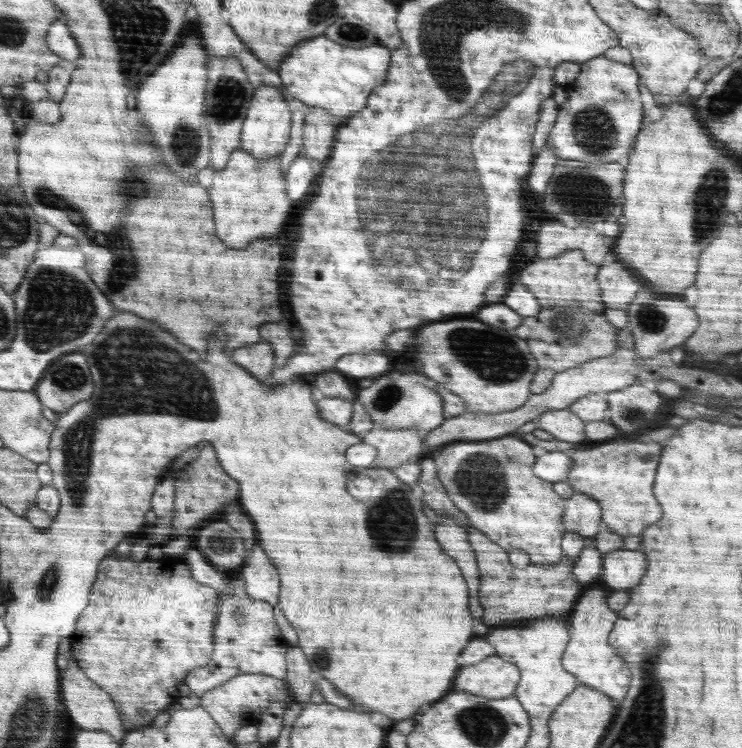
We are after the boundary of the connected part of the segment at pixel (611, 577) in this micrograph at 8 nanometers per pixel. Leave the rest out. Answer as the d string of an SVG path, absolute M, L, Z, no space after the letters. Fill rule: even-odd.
M618 549L603 555L601 584L614 591L638 587L646 572L646 558L639 550Z

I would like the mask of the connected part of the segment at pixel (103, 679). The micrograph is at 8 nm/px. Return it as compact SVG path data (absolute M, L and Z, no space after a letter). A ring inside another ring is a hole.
M114 549L108 560L100 563L100 578L92 587L92 598L74 634L68 637L72 643L68 653L104 692L111 693L128 730L138 730L151 726L156 714L164 712L162 706L176 704L181 698L178 684L191 671L208 664L221 596L214 588L196 582L184 560L134 564L112 552Z

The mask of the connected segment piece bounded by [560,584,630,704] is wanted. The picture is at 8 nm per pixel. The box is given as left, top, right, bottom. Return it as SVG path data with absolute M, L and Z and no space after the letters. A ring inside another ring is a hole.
M599 585L584 589L579 603L575 604L574 613L568 619L571 640L567 644L560 662L563 668L572 673L572 676L576 676L578 684L599 689L605 694L608 692L608 696L612 696L612 700L616 700L616 704L620 704L630 686L630 670L616 652L615 646L610 644L611 631L618 622L618 612L608 605L610 594L602 588L598 588Z

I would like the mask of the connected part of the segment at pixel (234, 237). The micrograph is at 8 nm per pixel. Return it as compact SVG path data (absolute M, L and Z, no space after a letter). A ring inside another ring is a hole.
M240 146L230 156L232 164L227 163L228 168L222 172L214 172L210 192L212 204L216 204L216 228L220 228L220 240L224 240L224 244L232 244L232 248L242 250L254 240L272 238L278 234L290 210L278 159L280 156L274 156L260 162Z

